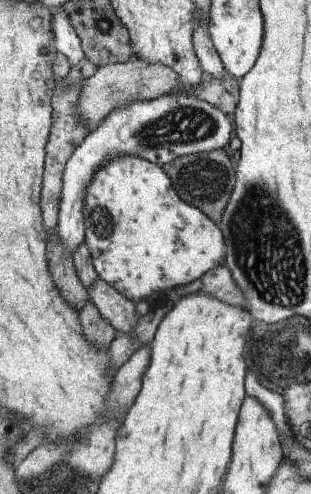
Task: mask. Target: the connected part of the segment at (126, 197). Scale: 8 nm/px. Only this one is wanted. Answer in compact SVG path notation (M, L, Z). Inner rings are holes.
M134 155L112 159L97 172L85 200L85 227L85 241L93 252L99 278L135 303L158 290L166 292L203 278L225 260L225 234L219 225L205 212L182 200L162 166Z

